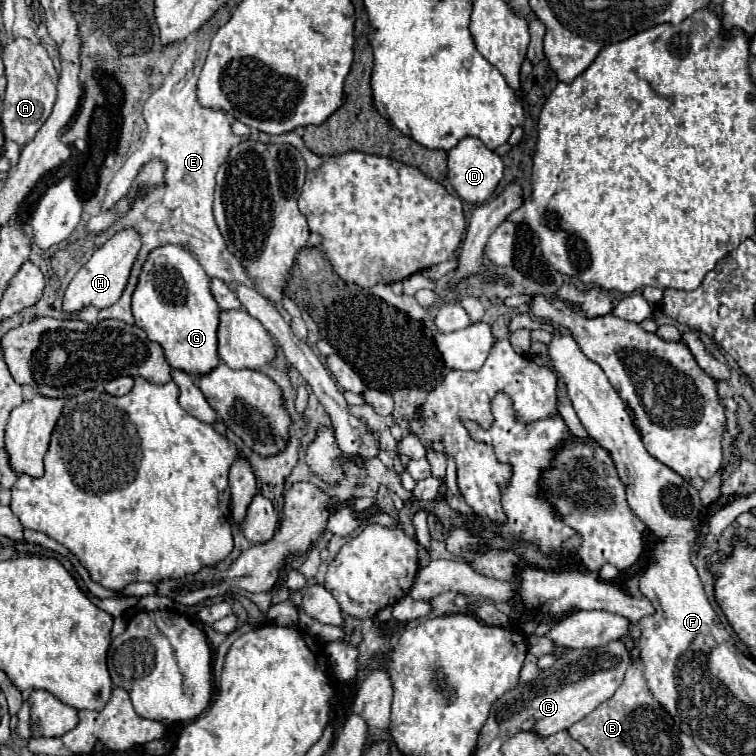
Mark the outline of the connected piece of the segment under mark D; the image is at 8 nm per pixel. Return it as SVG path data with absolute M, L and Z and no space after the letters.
M470 136L462 138L448 152L448 180L454 186L454 190L458 192L458 196L466 202L484 204L496 190L498 182L502 180L502 172L504 172L502 158L494 150L486 148L482 144L482 140L478 140L478 138L470 138Z

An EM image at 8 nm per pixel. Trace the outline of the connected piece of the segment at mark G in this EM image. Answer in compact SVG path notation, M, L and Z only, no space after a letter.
M180 246L156 248L142 266L140 282L132 294L132 314L136 326L158 342L172 368L192 376L206 376L218 364L218 322L220 308L210 292L210 278L202 266Z

